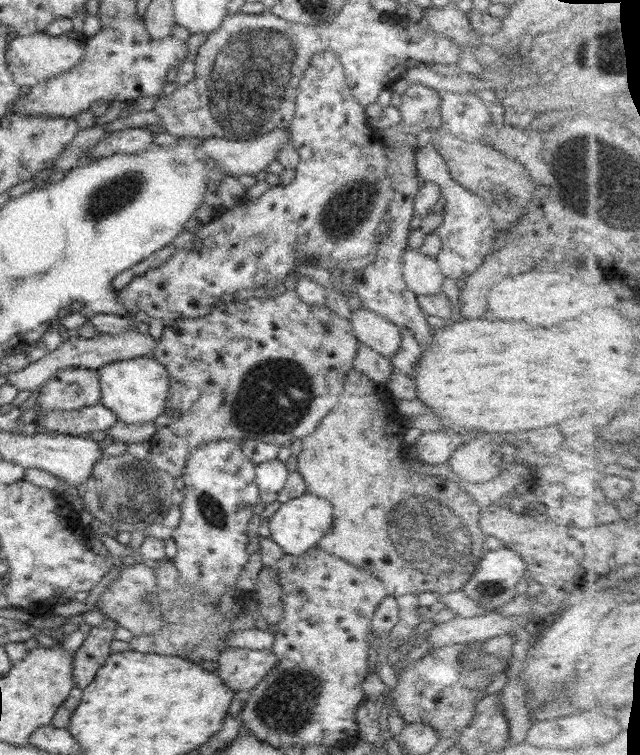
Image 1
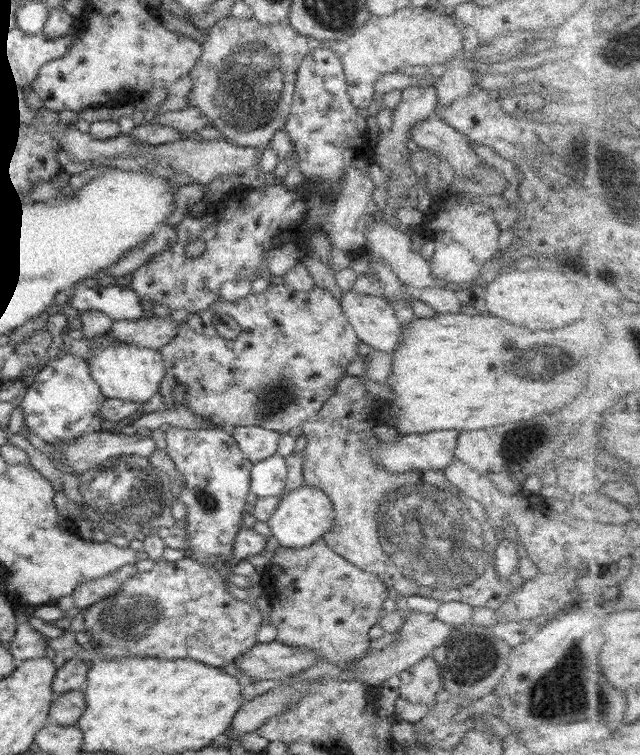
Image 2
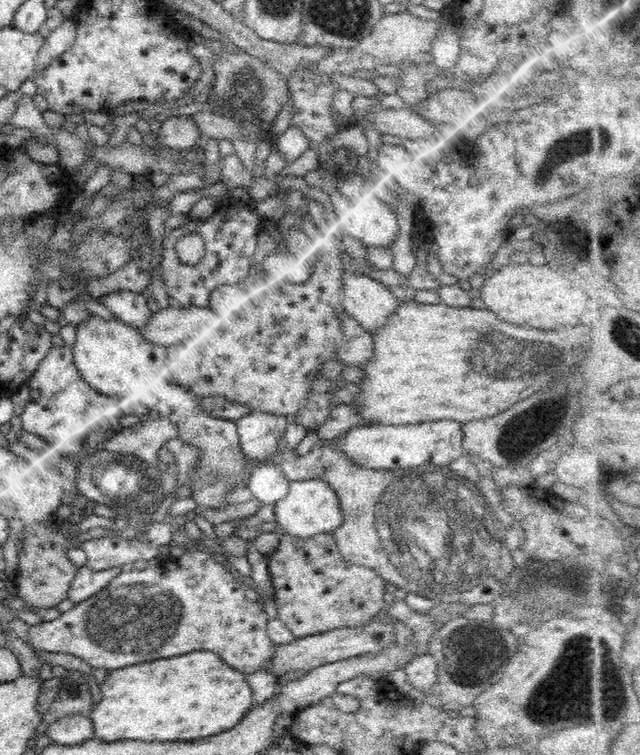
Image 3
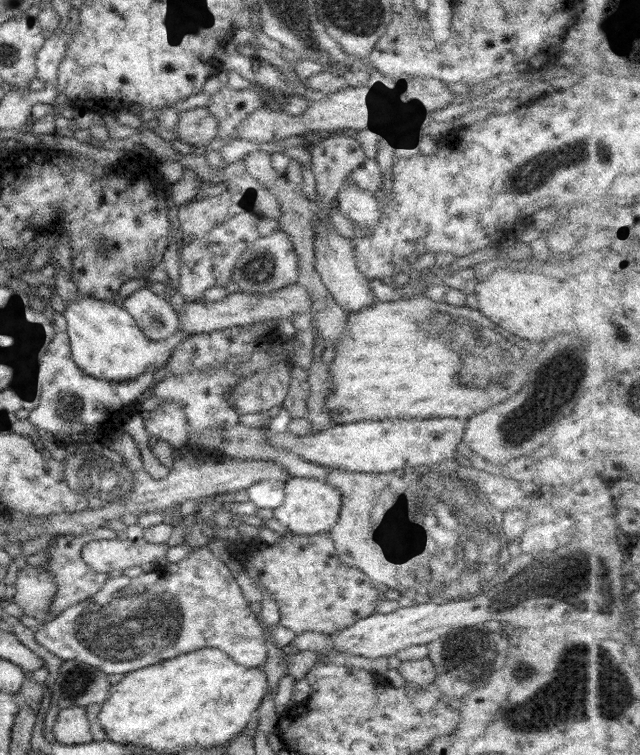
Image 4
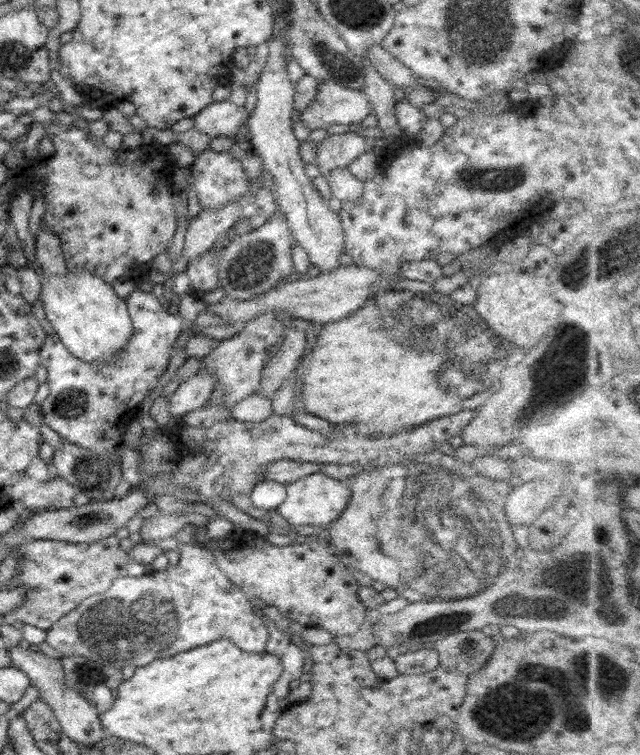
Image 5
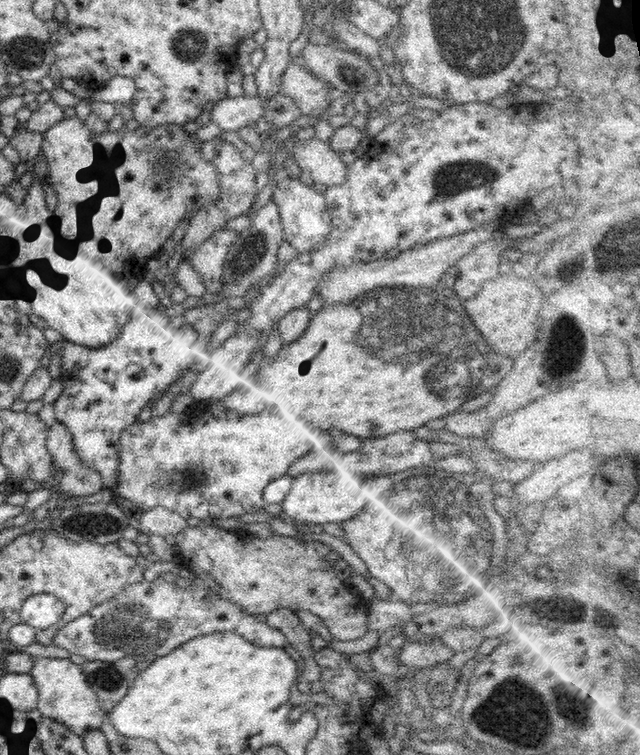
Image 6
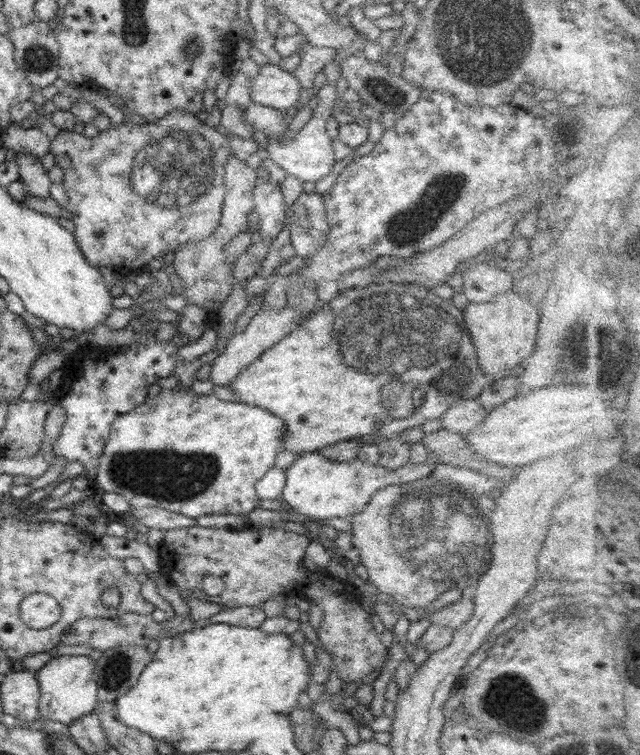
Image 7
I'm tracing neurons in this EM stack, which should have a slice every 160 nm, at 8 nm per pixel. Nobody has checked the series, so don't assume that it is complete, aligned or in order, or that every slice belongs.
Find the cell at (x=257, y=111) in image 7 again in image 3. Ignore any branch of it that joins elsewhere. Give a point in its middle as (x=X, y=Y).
(x=180, y=134)

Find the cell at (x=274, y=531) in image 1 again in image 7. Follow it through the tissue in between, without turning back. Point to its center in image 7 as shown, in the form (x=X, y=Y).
(x=320, y=489)

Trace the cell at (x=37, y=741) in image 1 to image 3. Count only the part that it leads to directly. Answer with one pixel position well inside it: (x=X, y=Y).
(x=73, y=730)

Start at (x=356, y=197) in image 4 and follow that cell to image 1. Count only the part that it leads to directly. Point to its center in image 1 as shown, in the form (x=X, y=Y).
(x=423, y=275)

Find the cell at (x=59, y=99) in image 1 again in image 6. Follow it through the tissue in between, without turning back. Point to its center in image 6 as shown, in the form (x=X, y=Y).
(x=175, y=25)

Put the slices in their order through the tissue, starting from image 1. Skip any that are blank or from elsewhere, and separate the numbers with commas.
1, 2, 3, 4, 5, 6, 7

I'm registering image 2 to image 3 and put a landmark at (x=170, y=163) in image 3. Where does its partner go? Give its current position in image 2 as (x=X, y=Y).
(x=174, y=160)

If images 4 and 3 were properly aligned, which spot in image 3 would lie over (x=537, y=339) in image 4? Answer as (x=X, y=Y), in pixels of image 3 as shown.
(x=541, y=336)

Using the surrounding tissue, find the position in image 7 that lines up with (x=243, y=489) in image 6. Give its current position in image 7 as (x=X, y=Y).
(x=240, y=486)

